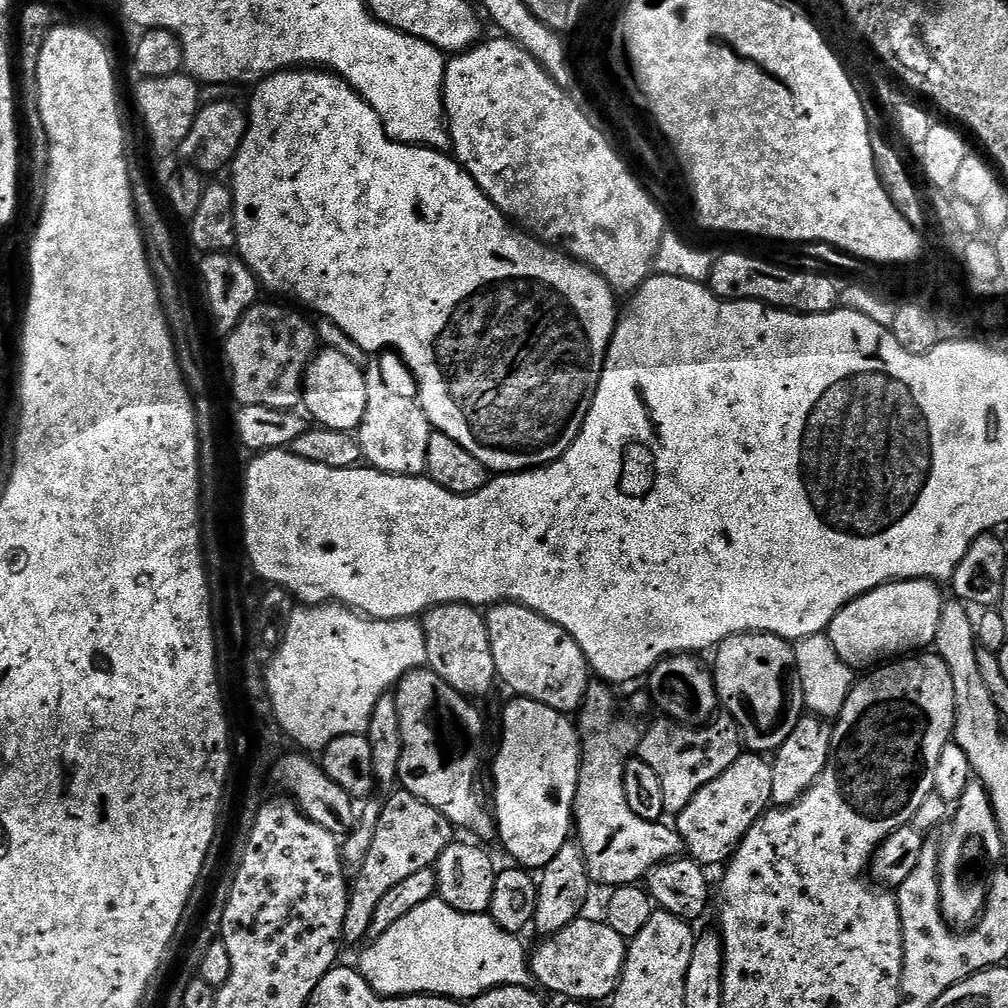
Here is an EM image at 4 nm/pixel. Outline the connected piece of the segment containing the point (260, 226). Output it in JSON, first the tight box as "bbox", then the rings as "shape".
{"bbox":[230,72,617,473],"shape":[[[276,72],[255,85],[253,92],[256,93],[252,101],[246,104],[246,127],[240,150],[230,165],[230,187],[238,255],[255,274],[257,281],[280,296],[296,295],[306,307],[317,312],[317,317],[340,327],[365,354],[380,352],[383,348],[400,352],[405,366],[416,379],[420,409],[433,429],[454,438],[458,446],[470,450],[470,454],[474,454],[489,473],[526,472],[529,468],[552,464],[566,454],[574,438],[578,438],[588,407],[592,405],[592,395],[596,393],[600,370],[604,366],[604,353],[608,351],[608,343],[616,329],[617,297],[604,279],[588,265],[513,230],[504,213],[492,205],[488,195],[472,181],[471,174],[464,171],[451,155],[435,148],[389,140],[378,114],[374,114],[372,107],[358,93],[331,72]]]}

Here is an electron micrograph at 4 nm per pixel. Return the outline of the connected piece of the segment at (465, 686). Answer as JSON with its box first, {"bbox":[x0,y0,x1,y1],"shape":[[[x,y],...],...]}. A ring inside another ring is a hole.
{"bbox":[422,604,497,698],"shape":[[[443,604],[437,608],[432,608],[424,613],[422,617],[422,627],[426,644],[426,654],[428,655],[427,667],[438,674],[453,688],[455,692],[462,696],[475,698],[484,696],[492,688],[492,683],[497,683],[496,667],[494,666],[494,654],[490,654],[490,636],[486,630],[484,616],[471,604]]]}

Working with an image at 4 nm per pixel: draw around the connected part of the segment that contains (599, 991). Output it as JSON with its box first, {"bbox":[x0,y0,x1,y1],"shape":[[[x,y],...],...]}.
{"bbox":[530,918,628,1001],"shape":[[[600,918],[570,922],[554,935],[541,939],[540,945],[530,952],[530,967],[533,981],[548,992],[562,996],[565,1001],[604,1000],[615,992],[624,960],[628,956],[628,944]]]}

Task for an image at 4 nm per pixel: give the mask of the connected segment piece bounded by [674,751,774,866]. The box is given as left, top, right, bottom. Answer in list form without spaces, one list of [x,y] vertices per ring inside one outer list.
[[[750,751],[741,754],[726,774],[718,774],[714,782],[702,786],[702,790],[690,798],[686,810],[675,817],[674,827],[682,838],[684,852],[701,866],[723,865],[731,860],[732,853],[742,838],[746,838],[750,826],[769,811],[773,779],[772,765],[763,755]]]

